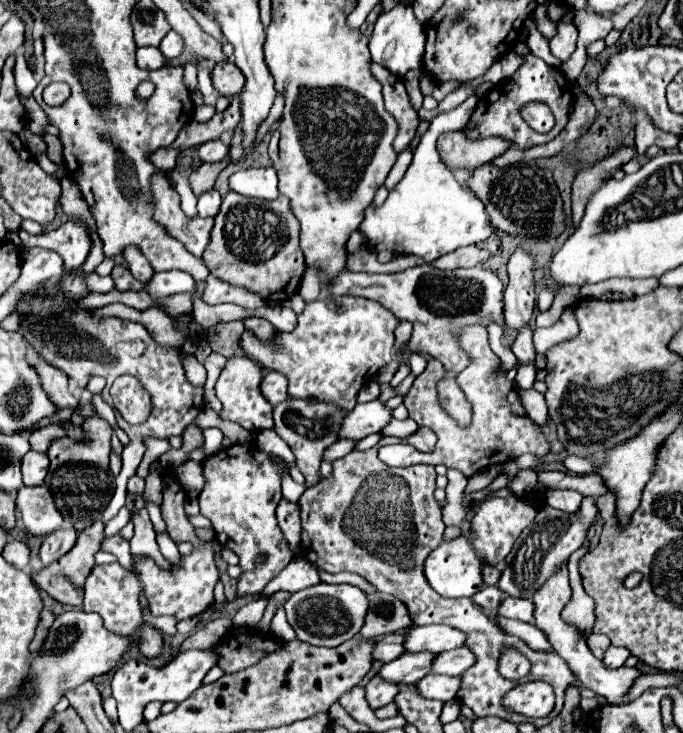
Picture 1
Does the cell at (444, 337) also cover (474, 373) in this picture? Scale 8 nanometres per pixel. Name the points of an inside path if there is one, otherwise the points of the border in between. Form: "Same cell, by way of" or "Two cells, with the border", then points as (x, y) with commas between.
Two cells, with the border (455, 381), (456, 375), (465, 370), (469, 364), (472, 364), (472, 356), (462, 347), (458, 339), (458, 333), (463, 329)

